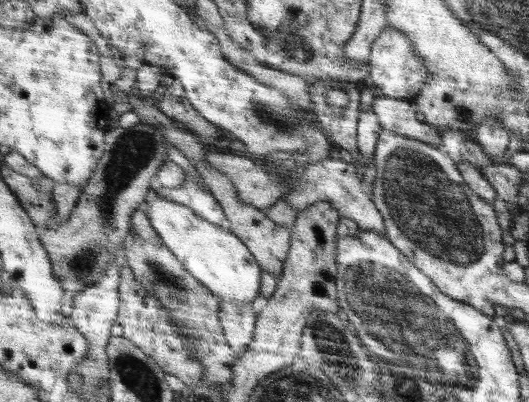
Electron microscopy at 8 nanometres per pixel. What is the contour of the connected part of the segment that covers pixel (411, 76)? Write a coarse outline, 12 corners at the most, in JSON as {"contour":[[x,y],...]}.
{"contour":[[401,31],[381,32],[367,83],[381,96],[409,99],[429,76]]}

